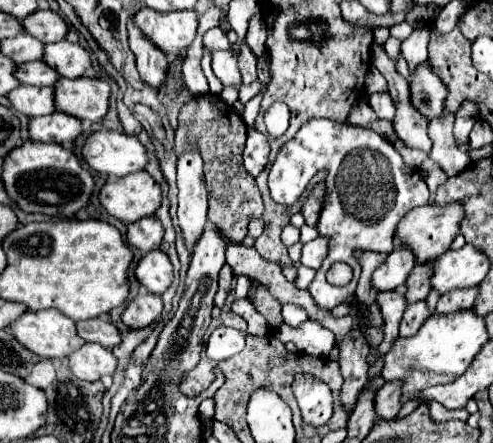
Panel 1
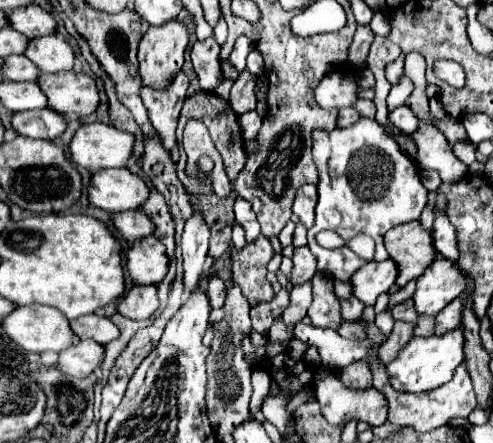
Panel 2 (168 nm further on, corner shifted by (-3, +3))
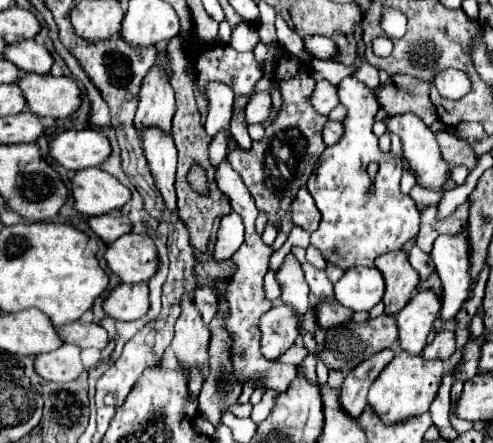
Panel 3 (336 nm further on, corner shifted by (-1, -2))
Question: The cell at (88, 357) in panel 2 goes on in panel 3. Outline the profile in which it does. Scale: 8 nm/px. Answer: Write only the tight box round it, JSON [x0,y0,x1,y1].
[34,345,84,383]

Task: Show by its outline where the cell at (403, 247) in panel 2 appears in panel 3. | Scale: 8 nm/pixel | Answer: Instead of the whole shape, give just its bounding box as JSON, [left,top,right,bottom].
[376,251,420,315]

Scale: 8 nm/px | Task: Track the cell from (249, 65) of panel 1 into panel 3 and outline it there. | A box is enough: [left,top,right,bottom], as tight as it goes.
[208,133,226,167]

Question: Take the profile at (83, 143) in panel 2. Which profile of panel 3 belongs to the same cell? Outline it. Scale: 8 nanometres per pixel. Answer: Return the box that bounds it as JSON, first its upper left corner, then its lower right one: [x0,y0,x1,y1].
[48,129,110,171]

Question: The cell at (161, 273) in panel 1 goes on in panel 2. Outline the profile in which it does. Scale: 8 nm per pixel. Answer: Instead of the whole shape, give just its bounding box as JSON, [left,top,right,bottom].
[128,236,168,284]

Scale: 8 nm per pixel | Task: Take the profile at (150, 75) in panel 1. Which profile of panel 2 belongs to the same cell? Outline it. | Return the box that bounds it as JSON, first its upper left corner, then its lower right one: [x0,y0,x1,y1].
[140,70,189,150]

